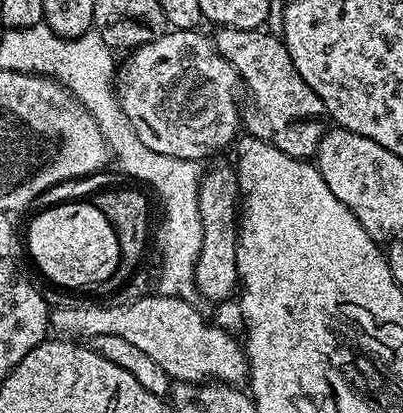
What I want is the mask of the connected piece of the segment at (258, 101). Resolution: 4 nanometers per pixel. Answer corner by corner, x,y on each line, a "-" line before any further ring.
225,26
214,34
216,50
234,67
237,79
243,89
244,86
248,89
256,105
243,107
243,129
251,137
286,152
286,156
315,159
316,149
326,129
324,105
322,100
318,100
314,88
310,88
310,84
298,76
298,68
294,68
294,60
290,60
290,52
283,41
266,31
264,28
239,30

